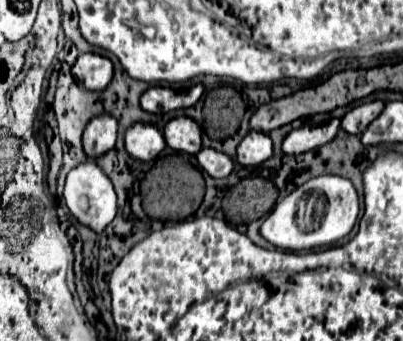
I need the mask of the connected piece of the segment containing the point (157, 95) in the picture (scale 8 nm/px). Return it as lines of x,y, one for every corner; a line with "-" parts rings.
195,85
187,91
187,95
175,95
167,87
149,87
141,95
141,107
149,113
169,113
181,107
191,107
203,95
203,85

